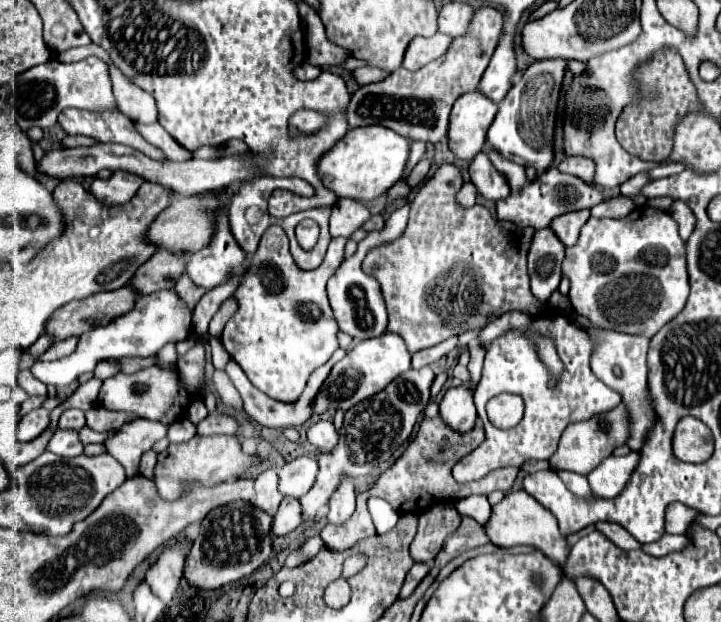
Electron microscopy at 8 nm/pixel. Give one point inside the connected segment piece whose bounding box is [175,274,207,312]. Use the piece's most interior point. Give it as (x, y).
(190, 294)

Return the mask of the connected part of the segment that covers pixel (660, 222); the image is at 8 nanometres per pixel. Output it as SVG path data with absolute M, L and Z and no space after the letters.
M637 206L625 218L589 218L581 228L579 242L573 248L567 248L563 276L571 282L569 300L579 314L605 326L607 330L627 334L653 336L683 310L689 296L685 242L679 236L677 222L667 210L651 206Z

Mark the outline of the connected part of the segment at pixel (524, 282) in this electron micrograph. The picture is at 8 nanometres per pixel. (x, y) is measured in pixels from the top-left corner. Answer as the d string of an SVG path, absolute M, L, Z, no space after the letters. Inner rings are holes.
M451 164L441 166L437 174L417 190L411 202L411 218L405 236L389 246L371 250L363 260L363 270L375 276L381 284L389 314L387 332L399 334L411 354L431 348L451 336L459 336L465 330L483 328L489 314L519 310L529 316L537 316L543 308L543 304L533 296L527 276L527 252L535 230L521 230L513 224L499 222L483 206L463 210L455 204L455 194L461 186L463 180L459 170ZM449 282L463 282L463 290L441 290L441 294L431 292L431 288L451 288Z

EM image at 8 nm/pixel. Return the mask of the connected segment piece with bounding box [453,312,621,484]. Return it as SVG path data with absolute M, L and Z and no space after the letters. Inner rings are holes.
M547 312L543 316L537 316L531 324L533 332L539 332L539 322L543 326L543 334L549 336L555 342L557 354L563 362L563 372L555 384L555 388L547 388L547 382L551 378L549 366L539 358L539 348L533 344L529 336L521 330L509 330L497 340L491 342L491 348L487 348L485 364L483 364L483 376L475 390L475 406L477 414L483 420L485 426L485 442L477 448L477 452L471 452L453 468L453 478L459 484L466 484L481 480L491 470L497 468L521 468L527 460L551 460L551 456L557 450L557 444L567 424L573 423L575 414L595 414L595 412L607 412L615 408L621 402L619 392L605 386L593 372L591 372L591 354L595 348L595 340L559 312ZM497 394L519 394L525 400L525 416L523 420L509 430L495 428L489 424L485 414L485 404L489 398Z

